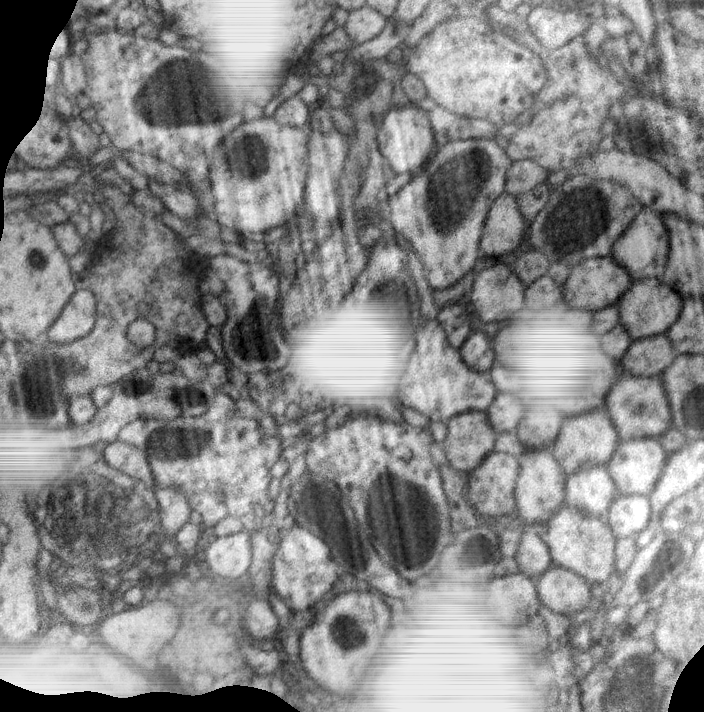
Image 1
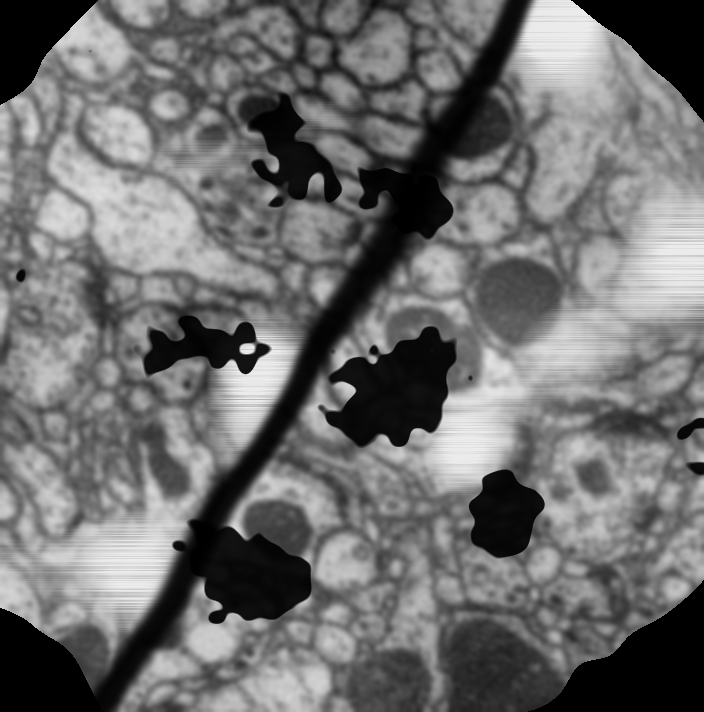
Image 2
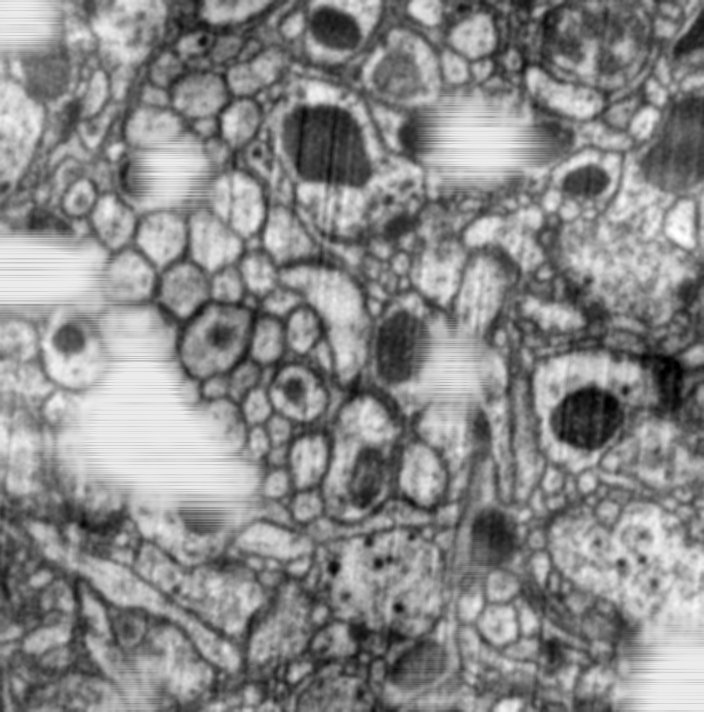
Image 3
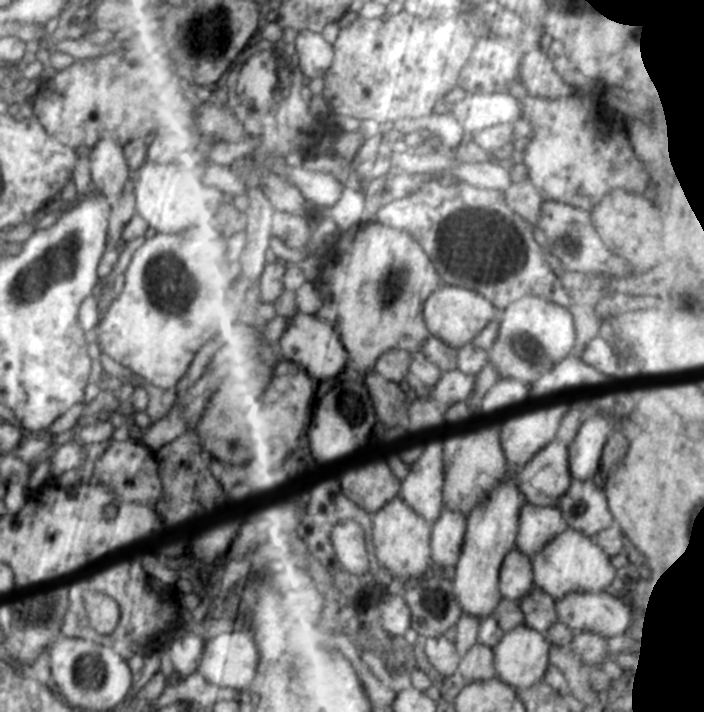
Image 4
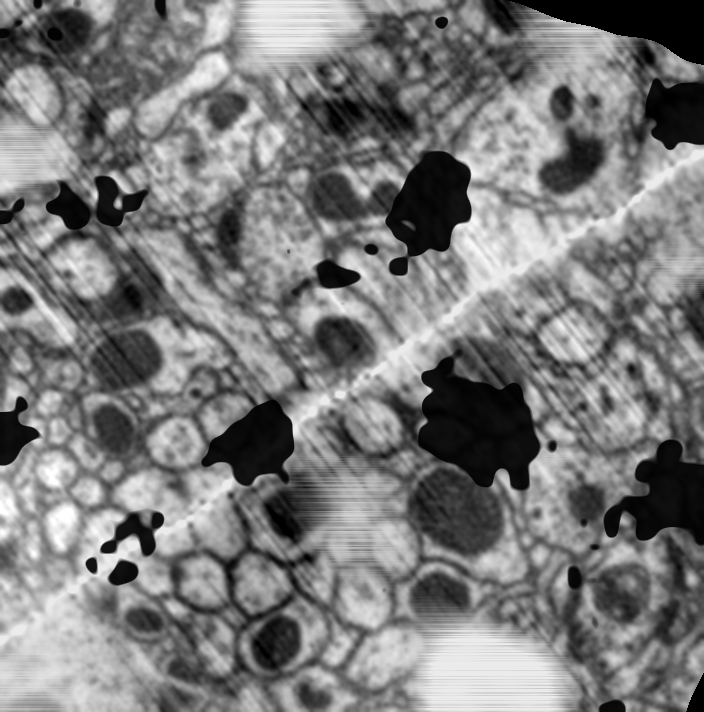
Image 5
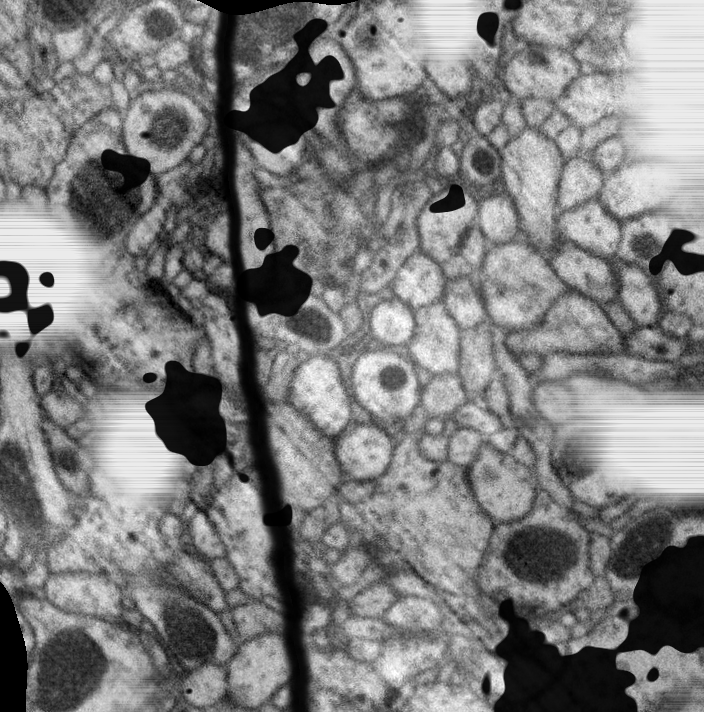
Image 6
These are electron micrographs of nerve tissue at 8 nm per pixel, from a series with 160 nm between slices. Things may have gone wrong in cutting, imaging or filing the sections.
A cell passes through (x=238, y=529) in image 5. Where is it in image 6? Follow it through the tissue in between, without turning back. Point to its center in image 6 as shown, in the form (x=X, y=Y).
(x=530, y=166)

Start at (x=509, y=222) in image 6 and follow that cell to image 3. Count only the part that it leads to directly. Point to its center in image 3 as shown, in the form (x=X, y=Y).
(x=228, y=288)

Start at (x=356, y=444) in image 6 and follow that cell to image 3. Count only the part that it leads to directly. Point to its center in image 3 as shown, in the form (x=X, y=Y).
(x=310, y=456)

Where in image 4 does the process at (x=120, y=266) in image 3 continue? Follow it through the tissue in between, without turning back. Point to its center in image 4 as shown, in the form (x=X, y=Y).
(x=543, y=479)

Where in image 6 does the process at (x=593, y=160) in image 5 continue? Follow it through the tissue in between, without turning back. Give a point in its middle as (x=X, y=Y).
(x=115, y=536)

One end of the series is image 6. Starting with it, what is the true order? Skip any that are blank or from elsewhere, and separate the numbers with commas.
6, 4, 2, 5, 1, 3

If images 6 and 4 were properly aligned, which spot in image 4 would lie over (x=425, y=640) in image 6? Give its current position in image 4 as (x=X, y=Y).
(x=357, y=165)

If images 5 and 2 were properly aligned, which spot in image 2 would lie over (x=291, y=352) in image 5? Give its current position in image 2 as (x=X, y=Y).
(x=285, y=323)

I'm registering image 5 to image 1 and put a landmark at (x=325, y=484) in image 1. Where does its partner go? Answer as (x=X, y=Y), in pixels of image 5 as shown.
(x=187, y=274)

